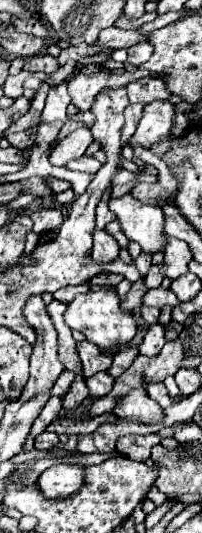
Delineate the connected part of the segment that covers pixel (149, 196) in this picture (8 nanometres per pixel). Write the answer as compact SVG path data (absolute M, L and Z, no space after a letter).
M156 162L154 166L158 170L156 180L152 184L136 184L132 188L132 196L146 202L146 204L160 204L160 202L170 202L174 204L174 196L178 190L178 178L170 174L170 168L166 162Z

